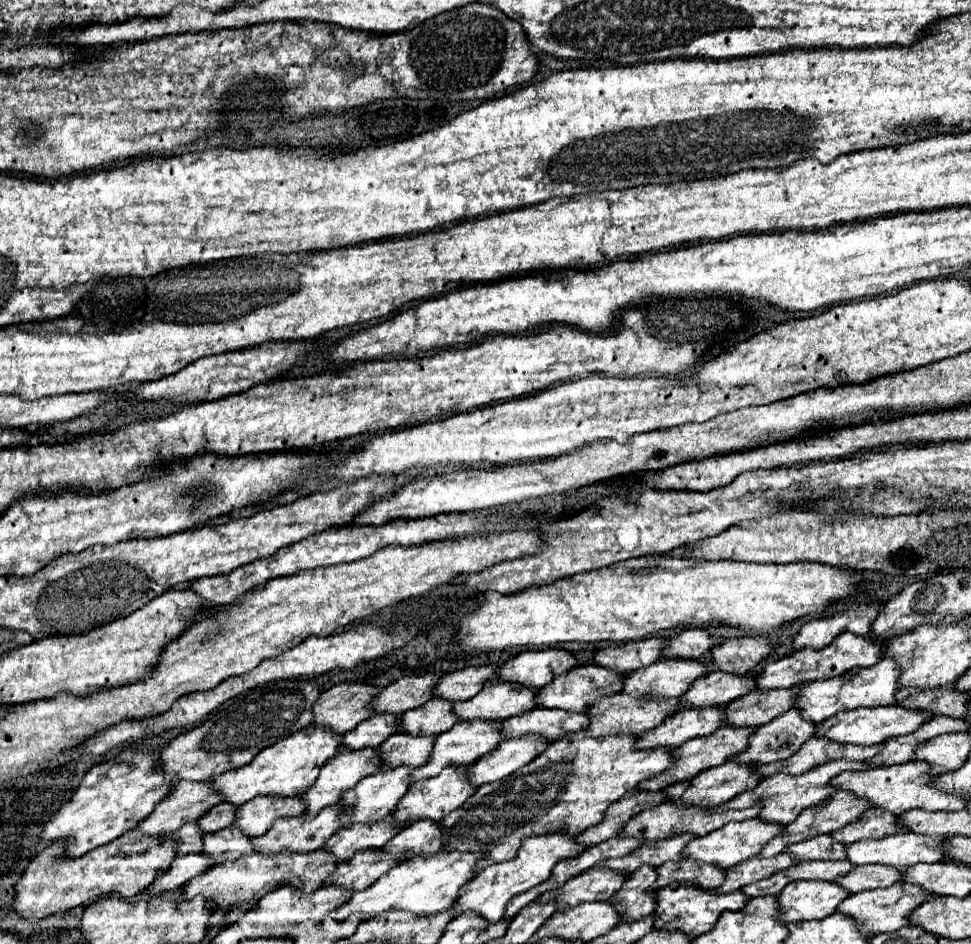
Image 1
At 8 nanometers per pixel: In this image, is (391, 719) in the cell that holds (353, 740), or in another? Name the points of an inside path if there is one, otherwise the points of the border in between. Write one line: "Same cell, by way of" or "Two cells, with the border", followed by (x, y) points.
Same cell, by way of (354, 741), (362, 731), (390, 729)

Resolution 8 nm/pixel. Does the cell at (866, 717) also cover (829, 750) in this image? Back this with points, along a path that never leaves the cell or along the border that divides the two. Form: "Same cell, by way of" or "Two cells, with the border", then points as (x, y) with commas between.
Two cells, with the border (814, 737), (826, 738), (827, 740), (831, 740), (831, 742), (838, 742), (842, 745), (874, 746), (877, 744), (884, 743)

